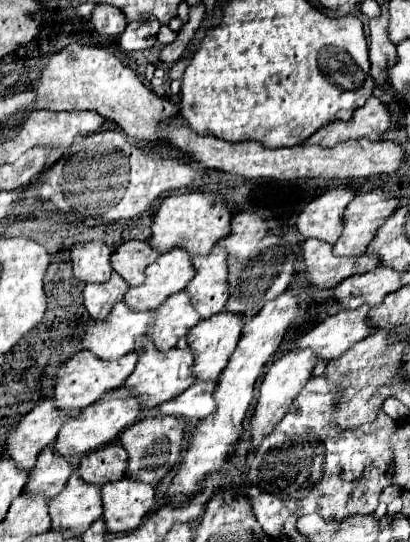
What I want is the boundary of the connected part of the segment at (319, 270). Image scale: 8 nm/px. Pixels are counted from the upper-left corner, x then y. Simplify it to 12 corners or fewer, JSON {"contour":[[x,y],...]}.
{"contour":[[318,239],[302,243],[308,285],[332,289],[358,273],[374,271],[380,259],[332,255]]}

